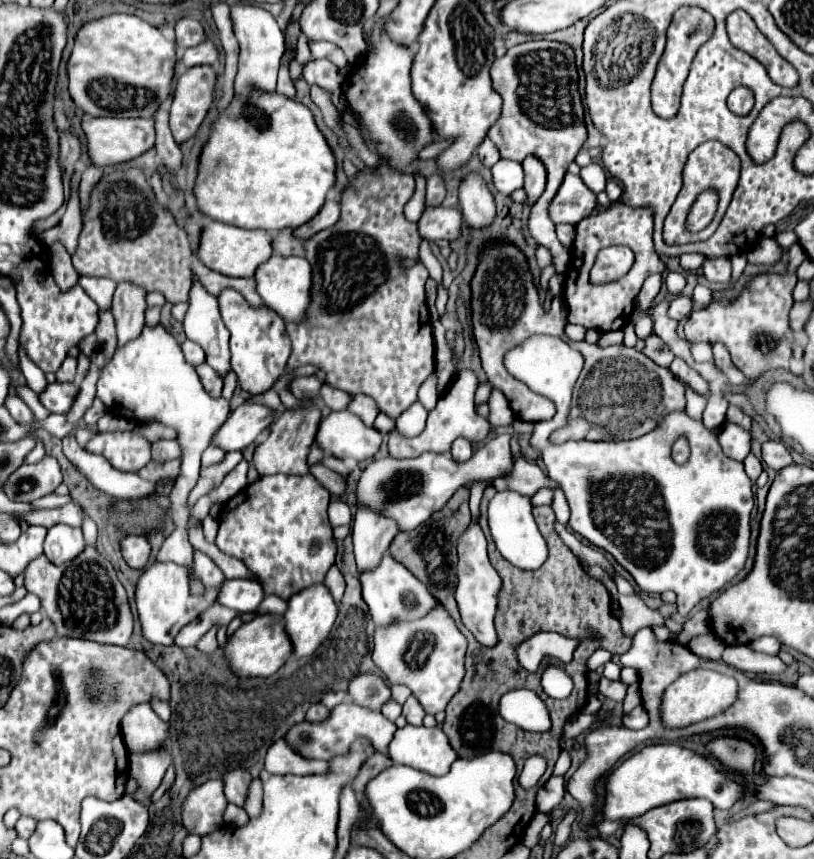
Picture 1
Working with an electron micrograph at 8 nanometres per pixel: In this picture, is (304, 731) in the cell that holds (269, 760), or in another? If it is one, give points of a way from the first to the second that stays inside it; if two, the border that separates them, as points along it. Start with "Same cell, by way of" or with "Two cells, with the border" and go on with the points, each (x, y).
Two cells, with the border (283, 738), (283, 740), (288, 744), (288, 747), (291, 747), (296, 753), (298, 753), (299, 756), (305, 757), (307, 760), (324, 760), (329, 762)

